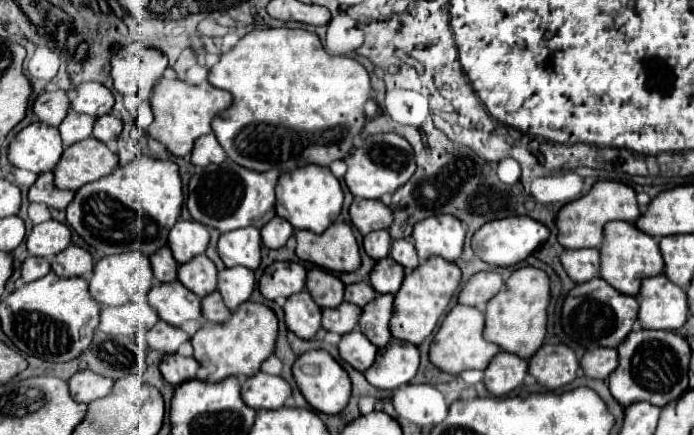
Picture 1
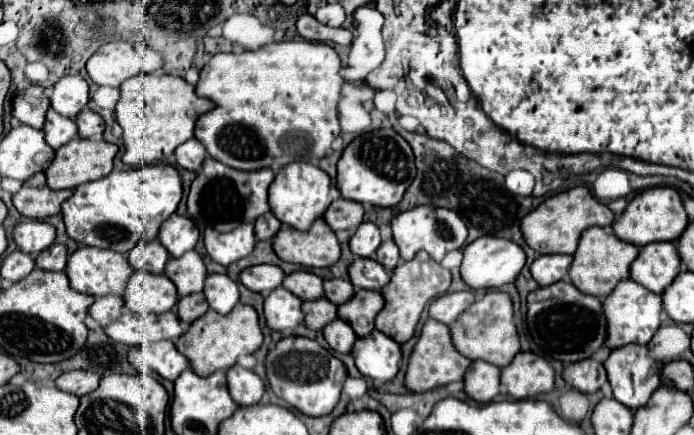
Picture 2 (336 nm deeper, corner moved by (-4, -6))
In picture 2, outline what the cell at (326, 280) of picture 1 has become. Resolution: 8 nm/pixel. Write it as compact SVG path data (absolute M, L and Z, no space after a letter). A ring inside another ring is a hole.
M294 271L290 273L284 283L284 289L298 295L302 301L318 301L324 297L324 281L322 277L308 273L308 271Z

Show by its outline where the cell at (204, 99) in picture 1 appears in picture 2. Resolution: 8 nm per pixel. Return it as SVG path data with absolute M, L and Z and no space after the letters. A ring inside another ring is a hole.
M140 73L132 79L126 79L120 89L122 89L122 95L120 95L120 101L116 103L116 121L124 129L126 151L122 155L122 161L132 167L152 165L152 163L158 163L164 157L172 155L178 145L182 145L184 141L194 137L194 125L196 125L198 117L216 107L214 101L210 101L206 97L198 97L194 85L186 83L182 77L174 77L174 75L166 75L166 73Z

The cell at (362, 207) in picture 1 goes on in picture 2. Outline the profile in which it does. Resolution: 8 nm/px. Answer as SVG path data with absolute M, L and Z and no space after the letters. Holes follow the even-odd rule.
M338 199L332 203L332 207L326 211L324 219L326 223L334 229L356 229L362 221L364 221L364 207L358 201L350 201L350 199Z

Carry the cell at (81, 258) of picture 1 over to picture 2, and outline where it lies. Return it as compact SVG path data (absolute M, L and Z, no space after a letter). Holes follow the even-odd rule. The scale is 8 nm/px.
M54 243L36 257L36 267L44 271L64 271L66 263L68 263L68 251L60 243Z

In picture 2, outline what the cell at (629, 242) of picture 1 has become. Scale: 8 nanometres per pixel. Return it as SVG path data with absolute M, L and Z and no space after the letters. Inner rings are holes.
M588 227L582 233L580 245L574 253L574 263L570 265L568 277L582 293L604 299L610 295L610 291L614 291L614 287L622 279L630 279L630 265L636 257L638 257L638 247L618 239L610 227Z

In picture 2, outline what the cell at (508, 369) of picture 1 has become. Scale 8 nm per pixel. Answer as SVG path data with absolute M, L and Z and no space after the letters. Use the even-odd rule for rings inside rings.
M476 359L466 371L464 391L478 403L490 403L500 391L500 367Z

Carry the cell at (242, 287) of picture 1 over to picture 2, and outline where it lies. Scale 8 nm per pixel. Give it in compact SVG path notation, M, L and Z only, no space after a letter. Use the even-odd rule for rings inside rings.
M218 273L206 277L204 295L210 303L210 309L222 315L226 315L240 299L238 283L234 283L228 275L218 275Z

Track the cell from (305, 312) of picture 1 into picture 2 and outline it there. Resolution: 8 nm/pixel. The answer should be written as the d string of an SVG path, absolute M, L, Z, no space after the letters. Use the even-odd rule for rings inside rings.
M278 287L266 295L264 315L272 331L294 331L296 327L304 325L302 299L298 299L284 287Z

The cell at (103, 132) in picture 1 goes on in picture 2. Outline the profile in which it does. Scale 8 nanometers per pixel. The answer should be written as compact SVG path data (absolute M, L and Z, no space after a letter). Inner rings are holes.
M84 109L84 111L78 115L76 123L78 123L78 133L80 133L80 137L84 137L84 139L102 135L104 129L106 129L104 119L102 119L98 113L90 111L90 109Z

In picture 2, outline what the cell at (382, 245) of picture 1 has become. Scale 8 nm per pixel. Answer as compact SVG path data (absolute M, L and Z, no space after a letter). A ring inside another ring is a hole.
M370 221L362 223L356 229L354 237L350 239L350 249L358 257L374 257L378 247L380 247L380 233L378 233L378 227Z

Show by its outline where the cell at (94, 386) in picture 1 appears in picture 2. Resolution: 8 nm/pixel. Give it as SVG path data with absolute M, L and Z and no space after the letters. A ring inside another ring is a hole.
M68 371L68 373L62 373L56 379L58 389L68 391L68 393L72 393L76 397L82 397L86 393L96 391L98 385L100 385L100 377L94 375L92 371Z

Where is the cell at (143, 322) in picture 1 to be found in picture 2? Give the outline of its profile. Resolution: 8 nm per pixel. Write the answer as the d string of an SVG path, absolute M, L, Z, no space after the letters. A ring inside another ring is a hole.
M106 295L106 297L98 297L94 301L94 305L90 307L90 315L102 325L110 325L112 321L120 319L124 309L124 299L122 297L114 297L114 295Z

